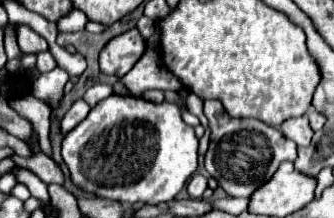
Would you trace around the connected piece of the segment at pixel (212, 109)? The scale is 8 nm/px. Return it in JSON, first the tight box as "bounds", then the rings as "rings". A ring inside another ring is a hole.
{"bounds":[205,101,297,199],"rings":[[[205,101],[205,117],[211,125],[211,143],[205,155],[205,169],[231,197],[249,199],[263,183],[271,179],[279,163],[293,161],[297,157],[297,145],[277,127],[265,125],[257,119],[229,117],[221,101]]]}

